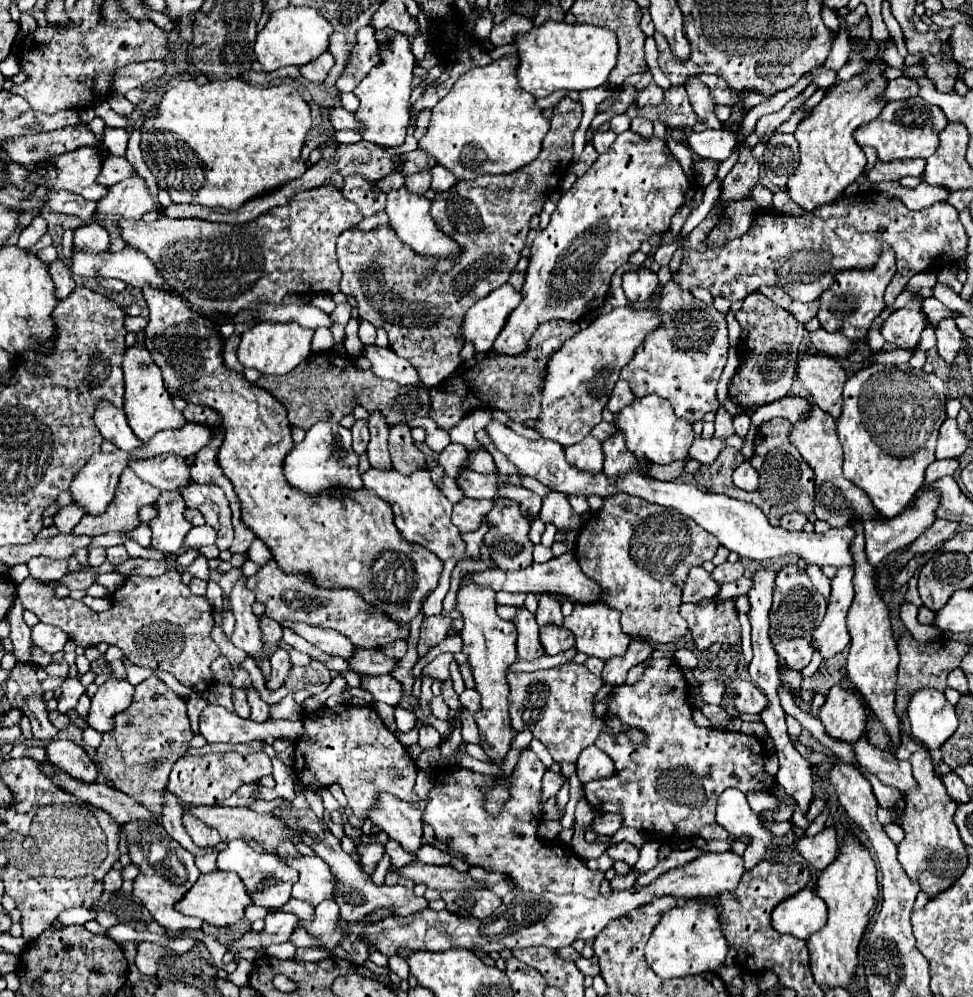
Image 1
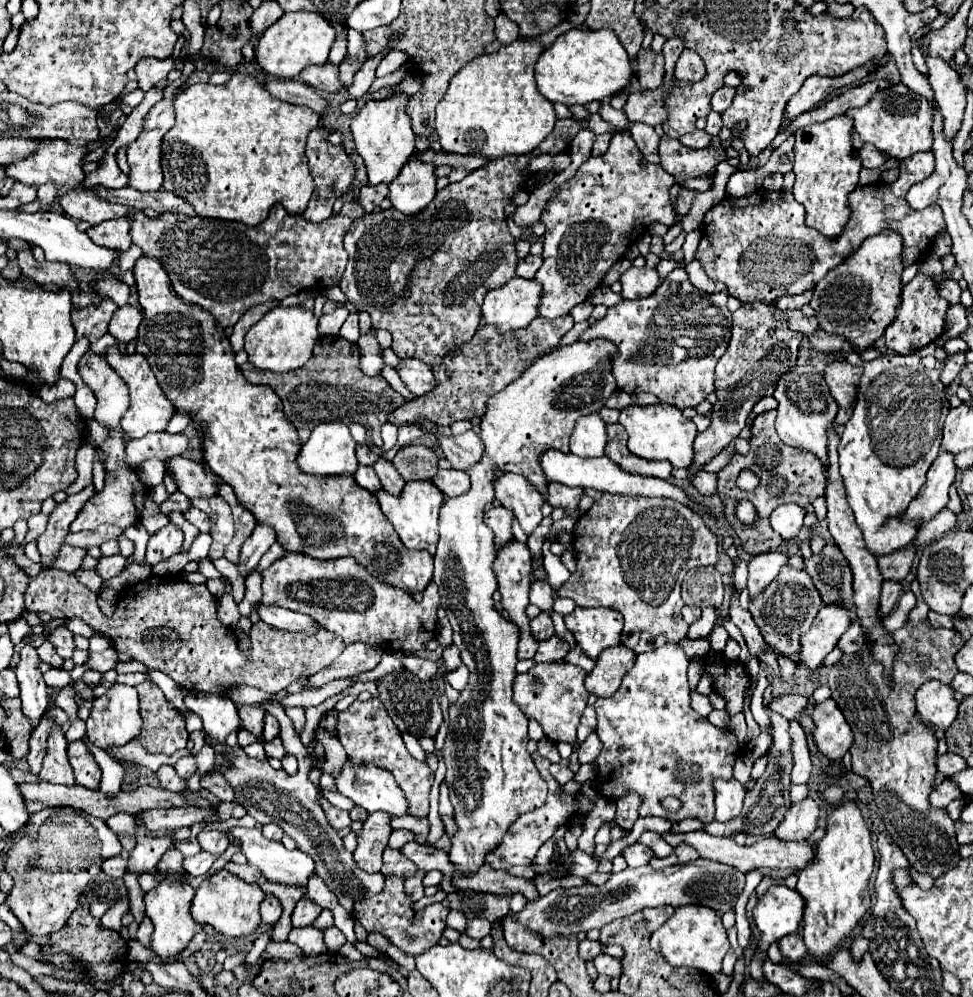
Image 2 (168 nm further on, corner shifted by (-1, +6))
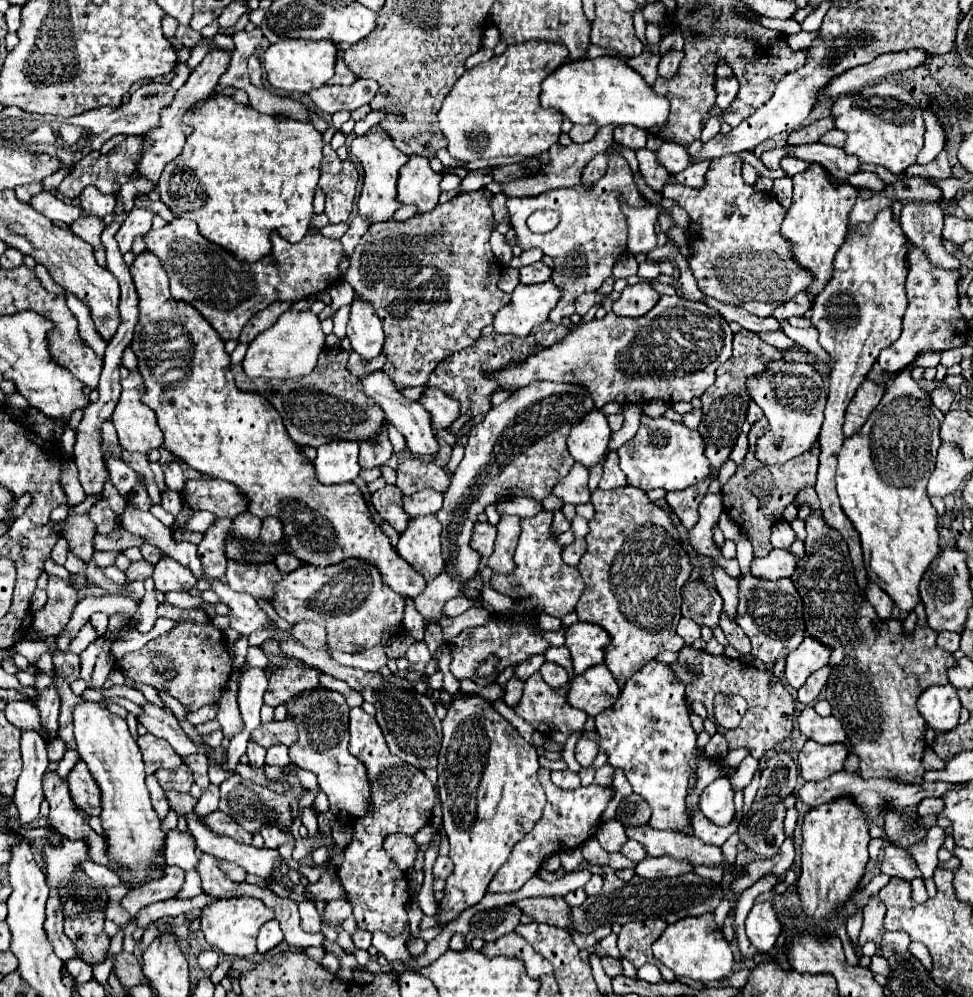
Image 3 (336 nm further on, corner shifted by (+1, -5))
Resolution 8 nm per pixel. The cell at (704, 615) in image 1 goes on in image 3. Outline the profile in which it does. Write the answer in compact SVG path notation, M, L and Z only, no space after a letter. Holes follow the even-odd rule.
M683 617L683 619L679 620L677 634L683 637L683 641L687 645L691 645L693 641L697 641L701 637L701 629L694 621Z

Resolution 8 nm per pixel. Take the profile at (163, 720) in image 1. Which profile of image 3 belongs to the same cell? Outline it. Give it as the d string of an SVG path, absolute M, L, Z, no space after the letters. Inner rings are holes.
M145 735L145 737L139 737L137 743L143 753L147 773L155 773L161 767L175 769L181 765L181 757L169 747L165 739L159 739L155 735Z

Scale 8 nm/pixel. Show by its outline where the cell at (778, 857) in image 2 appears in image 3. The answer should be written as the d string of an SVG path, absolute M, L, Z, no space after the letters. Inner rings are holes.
M649 825L625 827L627 839L641 843L649 857L675 857L689 859L693 865L721 865L721 849L717 845L707 845L697 837L685 837L677 831L657 831Z

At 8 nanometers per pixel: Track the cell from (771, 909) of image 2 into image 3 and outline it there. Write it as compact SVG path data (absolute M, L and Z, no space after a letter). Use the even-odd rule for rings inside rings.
M755 903L745 919L745 933L757 951L767 953L781 933L775 909L769 903Z

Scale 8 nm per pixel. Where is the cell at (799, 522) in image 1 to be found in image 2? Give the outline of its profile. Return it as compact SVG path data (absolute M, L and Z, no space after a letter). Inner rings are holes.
M781 504L771 514L771 526L783 538L791 540L803 528L803 518L805 518L805 510L801 506L797 506L797 504Z

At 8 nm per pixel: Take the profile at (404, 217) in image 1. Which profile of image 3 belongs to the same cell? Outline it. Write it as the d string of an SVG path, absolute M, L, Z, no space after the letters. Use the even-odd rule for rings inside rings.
M409 157L407 165L399 171L399 201L403 205L415 205L419 213L435 209L441 175L435 173L427 157Z

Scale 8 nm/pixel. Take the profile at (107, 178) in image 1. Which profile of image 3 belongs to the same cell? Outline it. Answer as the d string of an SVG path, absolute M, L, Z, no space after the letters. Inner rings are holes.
M85 187L79 201L81 201L81 209L89 211L89 215L93 217L105 217L115 209L115 197L103 195L95 187Z

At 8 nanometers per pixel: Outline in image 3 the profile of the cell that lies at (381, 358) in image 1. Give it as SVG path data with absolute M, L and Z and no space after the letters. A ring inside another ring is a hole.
M431 387L425 391L421 403L431 413L433 433L437 433L439 429L449 429L461 411L461 405L457 403L457 399L445 395L439 389L431 389Z

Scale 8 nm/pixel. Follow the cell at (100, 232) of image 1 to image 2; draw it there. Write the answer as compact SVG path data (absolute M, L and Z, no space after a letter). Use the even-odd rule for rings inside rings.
M119 218L119 220L109 220L97 226L91 226L87 230L87 236L91 236L91 240L99 246L107 246L107 248L117 248L119 252L129 250L131 246L131 236L129 236L129 222L127 218Z

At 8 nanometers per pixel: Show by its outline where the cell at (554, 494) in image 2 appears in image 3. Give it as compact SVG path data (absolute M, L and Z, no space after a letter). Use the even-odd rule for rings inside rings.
M575 463L569 471L569 475L565 475L565 479L561 479L561 483L555 485L553 493L557 497L561 497L565 503L589 503L591 499L591 491L587 487L589 481L589 469L581 467L581 463Z

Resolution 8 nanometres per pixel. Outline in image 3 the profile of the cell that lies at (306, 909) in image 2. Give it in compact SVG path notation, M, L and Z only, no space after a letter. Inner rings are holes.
M301 901L299 903L299 913L301 913L301 927L303 927L303 931L319 933L321 919L319 919L319 913L317 913L315 905L309 903L309 901Z

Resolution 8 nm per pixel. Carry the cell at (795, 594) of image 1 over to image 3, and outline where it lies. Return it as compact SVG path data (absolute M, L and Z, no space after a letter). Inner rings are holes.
M753 573L739 575L739 605L735 623L751 641L751 655L759 661L773 663L785 659L789 651L799 647L805 639L805 621L803 621L803 603L793 587L791 579L757 579Z

